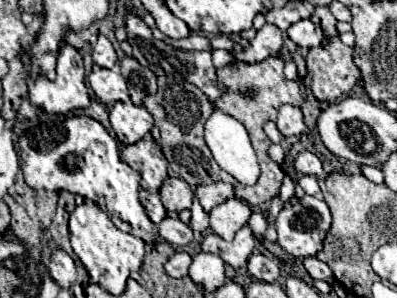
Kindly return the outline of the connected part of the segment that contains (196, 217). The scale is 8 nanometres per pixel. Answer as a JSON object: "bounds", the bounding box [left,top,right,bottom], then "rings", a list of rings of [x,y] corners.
{"bounds":[188,200,210,232],"rings":[[[198,200],[192,204],[190,212],[192,212],[192,216],[190,216],[188,226],[190,226],[194,232],[204,232],[204,230],[208,230],[208,226],[210,226],[210,224],[208,224],[208,214],[202,210],[202,206],[200,206]]]}

